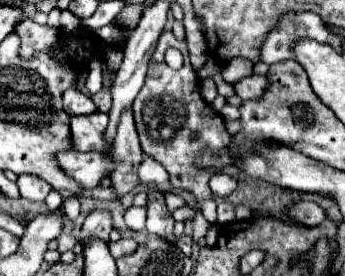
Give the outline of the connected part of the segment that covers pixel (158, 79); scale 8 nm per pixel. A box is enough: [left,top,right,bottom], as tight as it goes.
[133,31,231,223]

